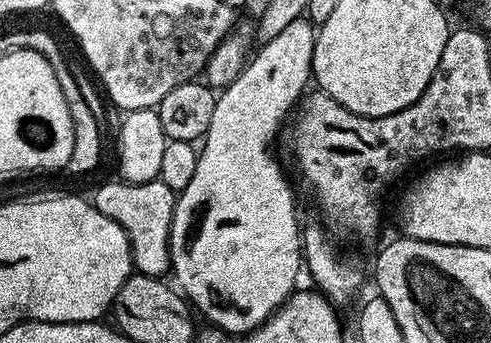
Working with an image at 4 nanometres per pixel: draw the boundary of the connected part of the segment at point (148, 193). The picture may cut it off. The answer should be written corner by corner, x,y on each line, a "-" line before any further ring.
113,178
102,184
92,195
92,203
107,220
116,222
124,230
130,243
134,272
144,276
165,277
170,267
170,227
174,217
176,193
160,179
152,182
129,184
127,180

